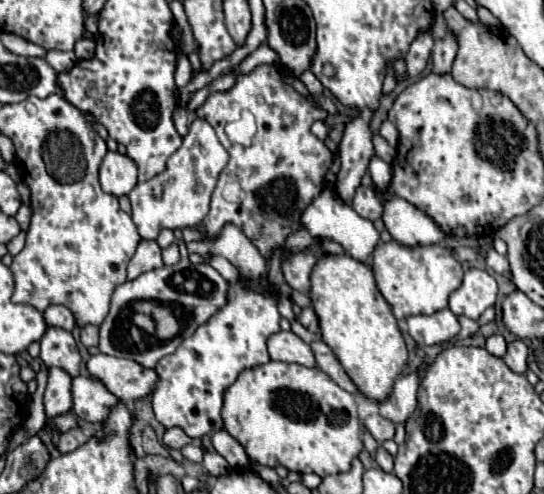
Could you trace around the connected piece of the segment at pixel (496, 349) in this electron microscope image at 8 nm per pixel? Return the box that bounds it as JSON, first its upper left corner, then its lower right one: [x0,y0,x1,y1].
[484,334,506,356]

